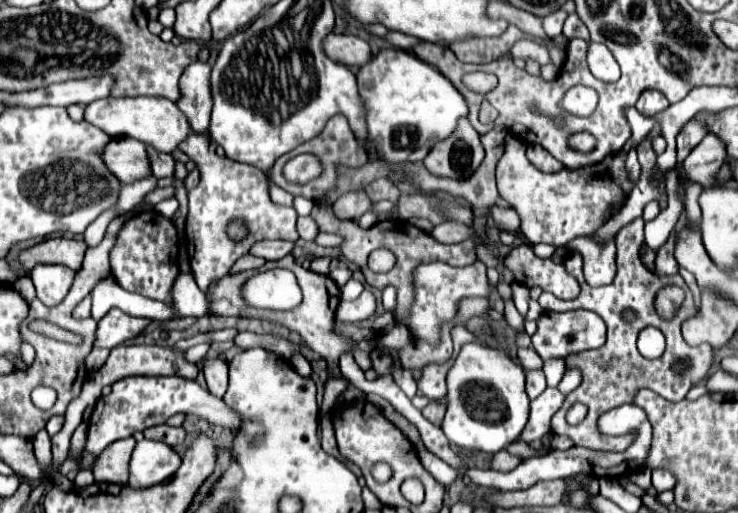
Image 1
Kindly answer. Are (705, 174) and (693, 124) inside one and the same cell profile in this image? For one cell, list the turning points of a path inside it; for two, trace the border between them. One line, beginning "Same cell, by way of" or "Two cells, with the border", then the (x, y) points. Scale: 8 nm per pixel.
Two cells, with the border (687, 179), (686, 174), (682, 171), (682, 161), (709, 132)

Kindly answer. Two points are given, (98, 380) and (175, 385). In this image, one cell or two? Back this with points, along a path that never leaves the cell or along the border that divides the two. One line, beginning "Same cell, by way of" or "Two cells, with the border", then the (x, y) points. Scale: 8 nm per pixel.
Two cells, with the border (112, 386), (116, 381), (134, 375), (180, 375), (180, 377), (185, 377), (186, 379), (196, 380)

